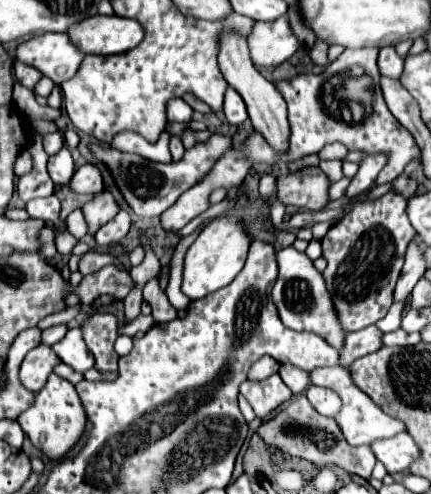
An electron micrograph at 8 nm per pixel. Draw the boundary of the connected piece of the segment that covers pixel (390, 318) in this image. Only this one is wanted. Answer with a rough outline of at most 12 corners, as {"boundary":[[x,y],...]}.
{"boundary":[[393,303],[389,313],[377,321],[381,333],[399,329],[405,303]]}

